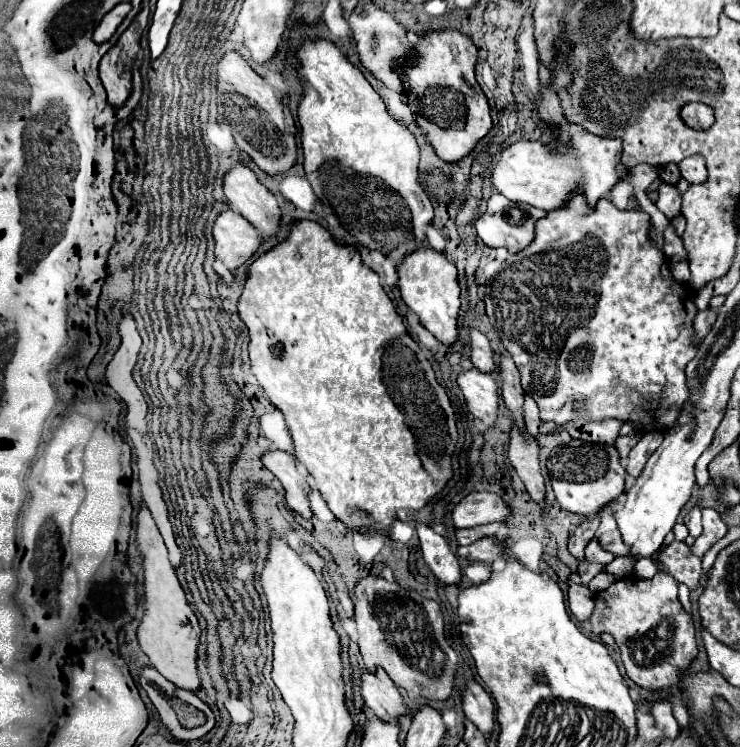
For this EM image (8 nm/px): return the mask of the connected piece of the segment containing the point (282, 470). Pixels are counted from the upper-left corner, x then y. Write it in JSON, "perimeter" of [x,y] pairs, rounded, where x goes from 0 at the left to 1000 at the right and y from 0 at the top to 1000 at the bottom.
{"perimeter":[[[364,604],[355,609],[355,622],[382,647],[388,679],[409,695],[420,695],[418,679],[418,633],[401,622],[401,617],[382,604]]]}

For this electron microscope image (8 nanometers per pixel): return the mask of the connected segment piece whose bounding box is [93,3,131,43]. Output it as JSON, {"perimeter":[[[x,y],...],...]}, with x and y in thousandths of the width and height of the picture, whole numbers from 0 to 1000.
{"perimeter":[[[161,4],[153,15],[147,15],[147,17],[139,23],[139,28],[134,31],[134,36],[128,39],[126,55],[128,55],[128,58],[142,58],[142,55],[147,55],[147,52],[155,47],[158,36],[166,31],[166,25],[172,23],[174,15],[177,15],[177,4]]]}

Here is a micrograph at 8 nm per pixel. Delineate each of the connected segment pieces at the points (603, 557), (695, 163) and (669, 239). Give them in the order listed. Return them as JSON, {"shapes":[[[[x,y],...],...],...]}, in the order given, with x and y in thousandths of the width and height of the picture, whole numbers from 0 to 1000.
{"shapes":[[[[801,722],[801,724],[793,730],[793,735],[791,735],[791,748],[796,748],[796,751],[809,751],[809,754],[820,756],[828,746],[831,746],[831,743],[823,740],[823,738],[818,738],[818,735],[809,730],[807,722]]],[[[928,210],[918,218],[920,234],[931,242],[931,245],[953,245],[955,242],[955,224],[950,210]]],[[[904,301],[899,309],[896,309],[896,339],[904,349],[926,349],[928,347],[928,339],[926,339],[926,331],[923,331],[923,323],[920,317],[912,312],[912,304]]]]}

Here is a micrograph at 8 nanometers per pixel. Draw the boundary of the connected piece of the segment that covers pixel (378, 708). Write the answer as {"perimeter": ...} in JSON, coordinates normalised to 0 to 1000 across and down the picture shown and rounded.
{"perimeter":[[[491,898],[488,904],[488,928],[493,936],[493,944],[507,954],[507,960],[518,965],[539,965],[545,957],[553,957],[553,949],[520,898],[512,898],[512,904],[501,904],[499,898]]]}

